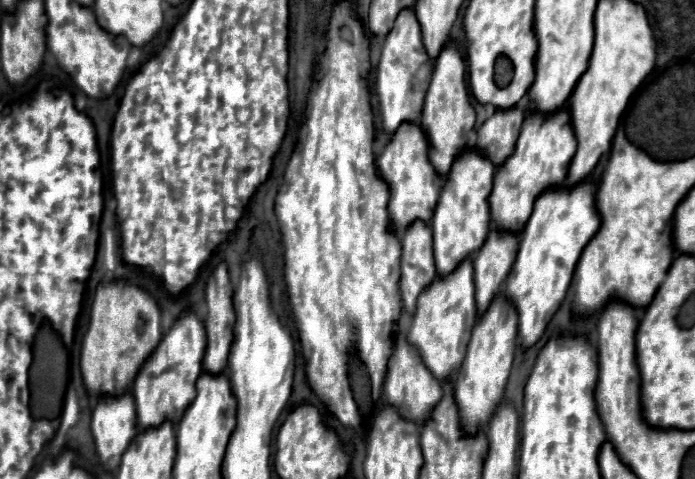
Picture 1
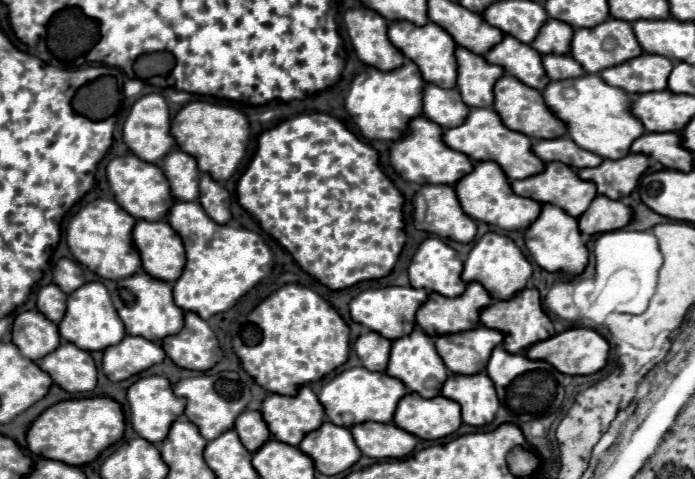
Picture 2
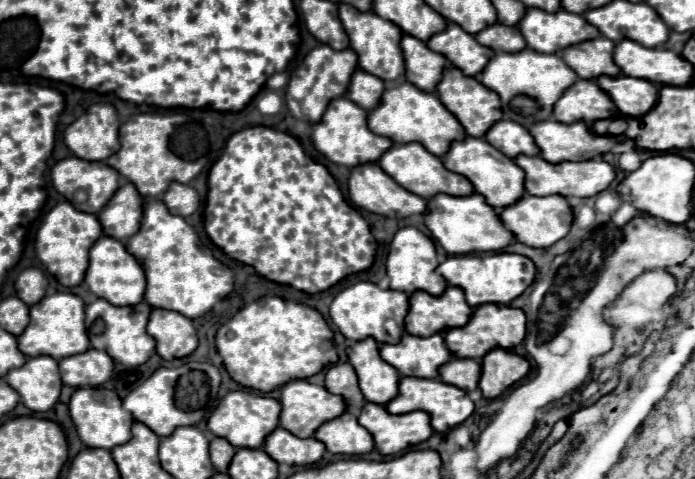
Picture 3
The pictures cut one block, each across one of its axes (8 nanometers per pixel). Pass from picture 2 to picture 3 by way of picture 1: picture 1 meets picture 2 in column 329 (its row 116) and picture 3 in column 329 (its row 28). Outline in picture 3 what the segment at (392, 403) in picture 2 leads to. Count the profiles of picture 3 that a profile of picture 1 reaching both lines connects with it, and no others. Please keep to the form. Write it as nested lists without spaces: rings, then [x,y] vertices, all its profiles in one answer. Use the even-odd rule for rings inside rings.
[[[292,380],[282,388],[282,414],[280,414],[280,426],[292,432],[298,438],[310,438],[318,430],[320,424],[338,418],[346,412],[346,402],[342,396],[330,394],[324,386],[310,384],[308,380]]]

